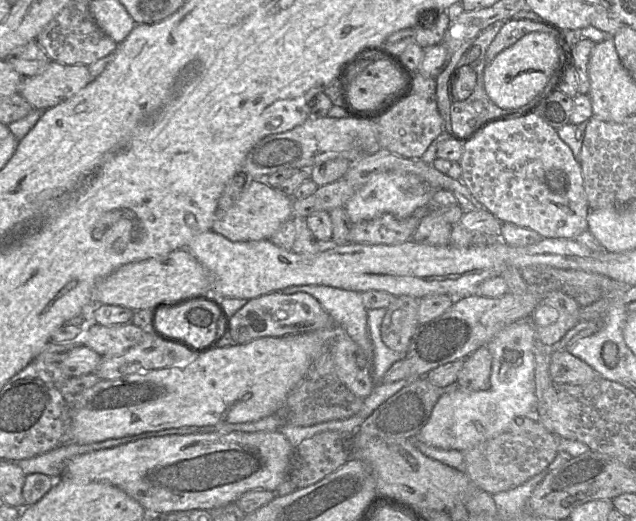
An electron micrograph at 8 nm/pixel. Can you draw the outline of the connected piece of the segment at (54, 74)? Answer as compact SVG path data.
M51 61L41 73L23 77L19 93L33 108L47 110L78 93L91 80L86 65Z

